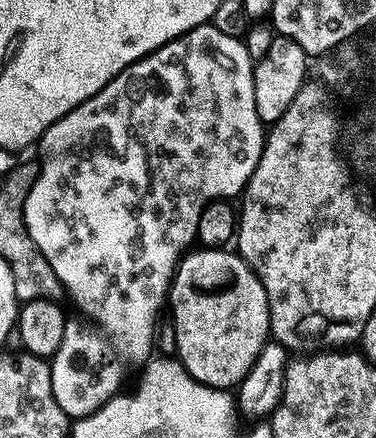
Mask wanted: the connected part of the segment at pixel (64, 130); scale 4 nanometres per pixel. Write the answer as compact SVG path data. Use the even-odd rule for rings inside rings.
M211 23L194 27L189 33L166 42L162 48L155 49L141 61L126 67L113 81L106 83L106 87L102 87L98 95L74 107L40 136L40 174L26 199L26 227L30 231L30 239L34 239L46 263L54 267L54 273L65 286L67 296L72 296L80 304L81 311L104 328L104 333L80 333L77 337L65 335L62 347L58 347L55 357L51 358L54 399L69 419L88 417L98 411L111 397L121 392L124 369L131 365L143 366L153 356L152 344L156 341L156 320L160 317L160 308L165 308L168 290L172 287L172 276L176 273L180 258L193 248L202 211L212 201L239 198L260 161L266 140L266 126L260 120L254 103L254 57L248 54L244 43L239 37L222 35L222 31L218 31L218 27Z

